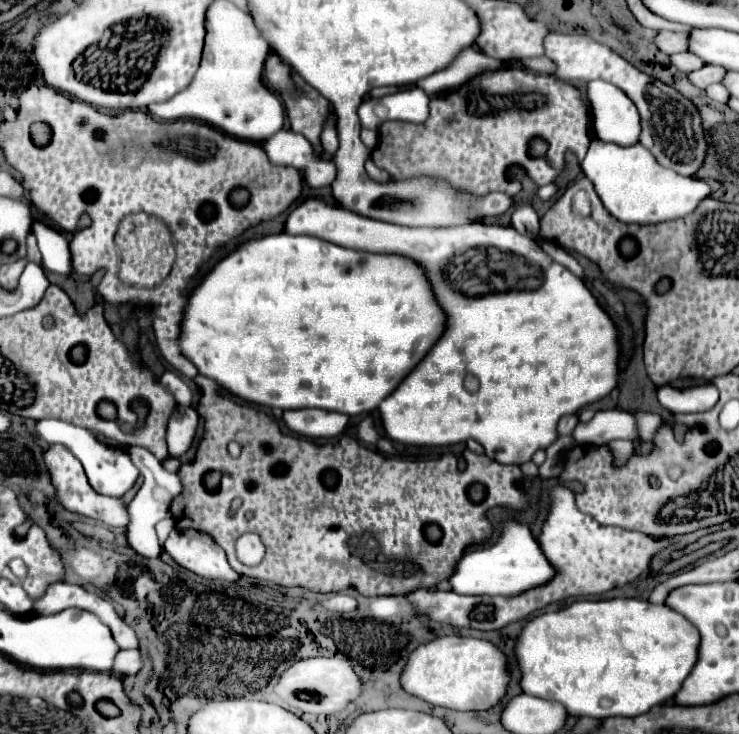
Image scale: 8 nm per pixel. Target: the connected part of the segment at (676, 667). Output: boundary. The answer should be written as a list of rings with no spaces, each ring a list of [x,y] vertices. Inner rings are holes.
[[[636,598],[582,600],[558,612],[532,618],[516,644],[526,694],[564,704],[572,716],[640,716],[658,704],[666,704],[682,688],[698,658],[700,634],[696,626],[666,604],[652,604]]]

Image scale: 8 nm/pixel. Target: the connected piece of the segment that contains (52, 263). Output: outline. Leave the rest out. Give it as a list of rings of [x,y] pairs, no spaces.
[[[36,220],[32,224],[32,234],[36,236],[38,240],[38,248],[42,252],[42,266],[50,272],[56,272],[56,274],[70,274],[72,272],[72,258],[70,258],[70,248],[68,248],[68,240],[66,236]]]

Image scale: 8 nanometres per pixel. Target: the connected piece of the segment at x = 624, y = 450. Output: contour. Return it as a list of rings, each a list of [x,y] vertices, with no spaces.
[[[614,440],[608,444],[608,448],[612,452],[616,466],[624,466],[628,462],[628,458],[632,458],[632,454],[635,452],[633,443],[629,440]]]

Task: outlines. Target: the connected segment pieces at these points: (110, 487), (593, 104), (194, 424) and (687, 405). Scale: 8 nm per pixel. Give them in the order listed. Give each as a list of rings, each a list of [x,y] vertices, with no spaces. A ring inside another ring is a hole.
[[[40,420],[36,422],[36,432],[50,444],[68,446],[72,450],[72,454],[82,462],[86,476],[98,494],[124,496],[134,486],[134,482],[138,480],[140,472],[134,466],[134,462],[128,458],[128,452],[124,448],[116,448],[116,446],[108,446],[108,444],[100,442],[90,430],[86,430],[82,426],[62,422],[62,420]]]
[[[592,80],[588,84],[588,100],[596,136],[618,146],[638,144],[642,132],[640,114],[634,102],[614,84]]]
[[[178,406],[168,422],[166,440],[168,440],[169,455],[179,457],[188,452],[188,448],[194,442],[196,430],[198,430],[198,412],[194,408]]]
[[[702,384],[702,386],[684,388],[684,390],[662,386],[658,388],[658,402],[664,410],[672,414],[706,412],[714,408],[714,404],[718,402],[718,390],[714,384]]]

